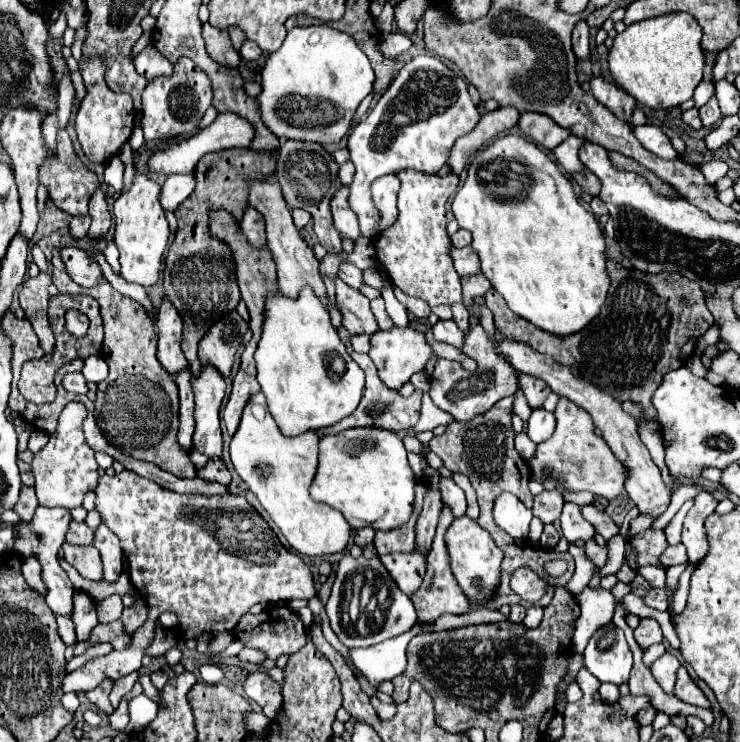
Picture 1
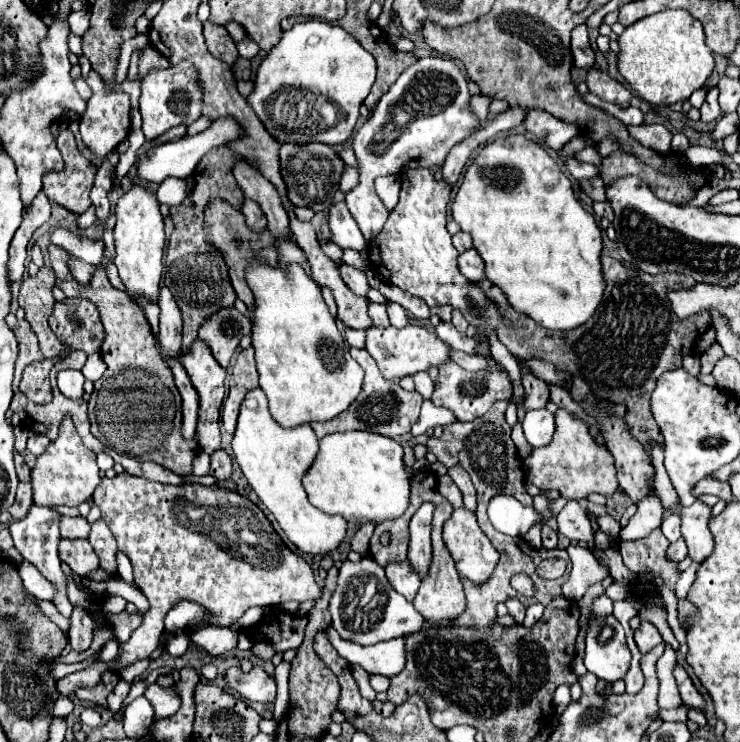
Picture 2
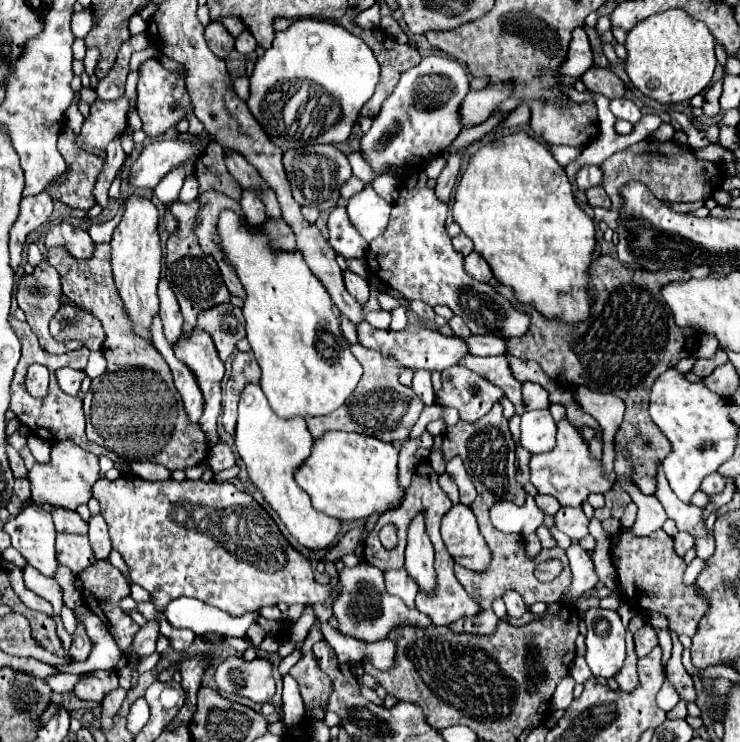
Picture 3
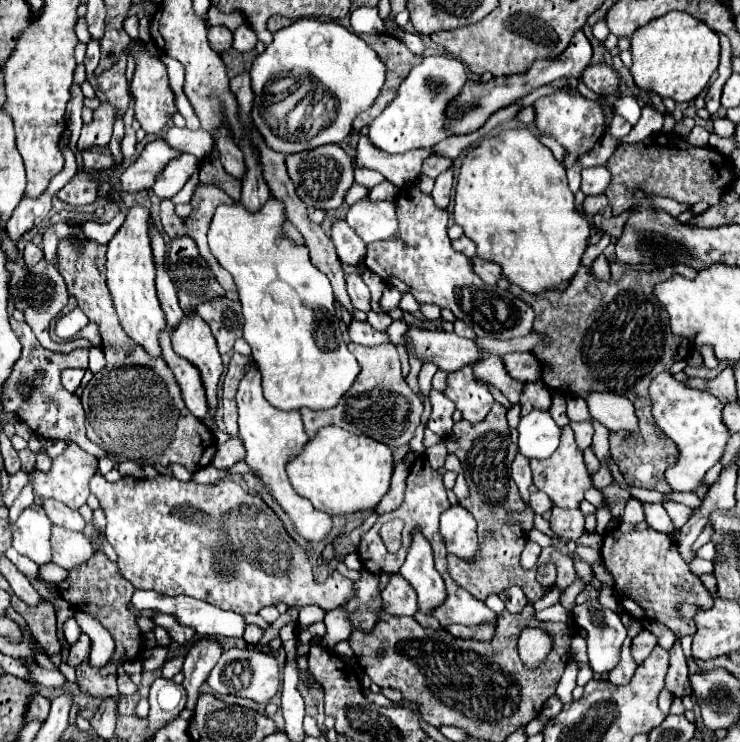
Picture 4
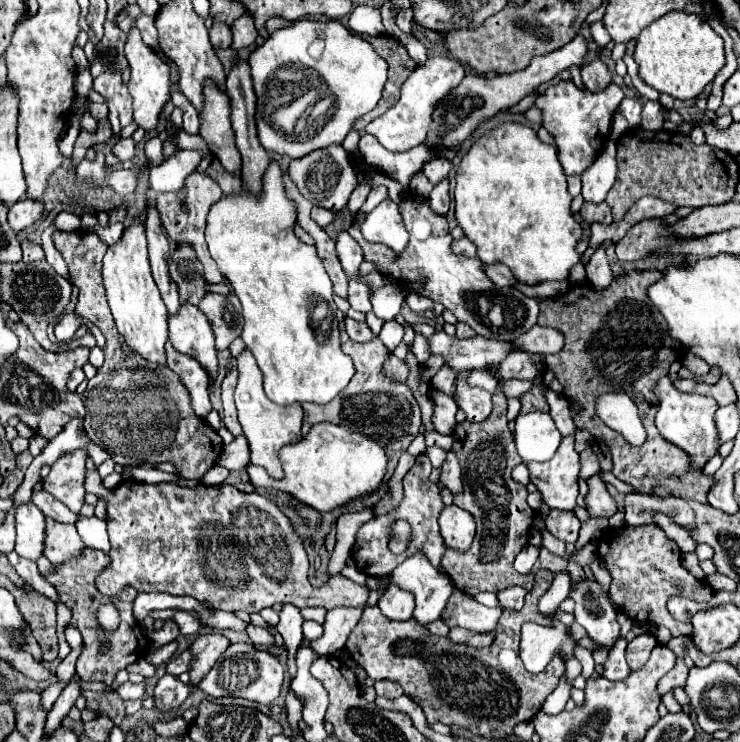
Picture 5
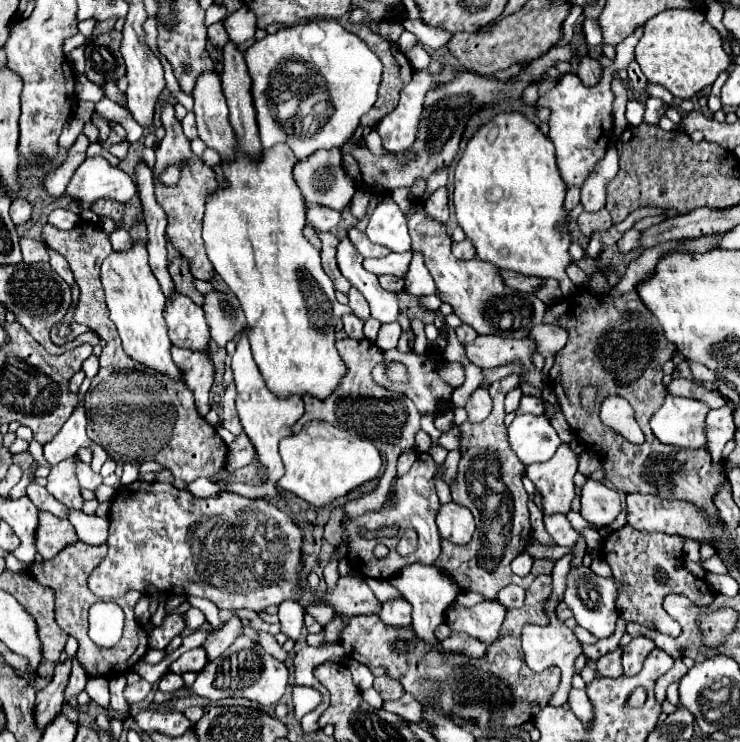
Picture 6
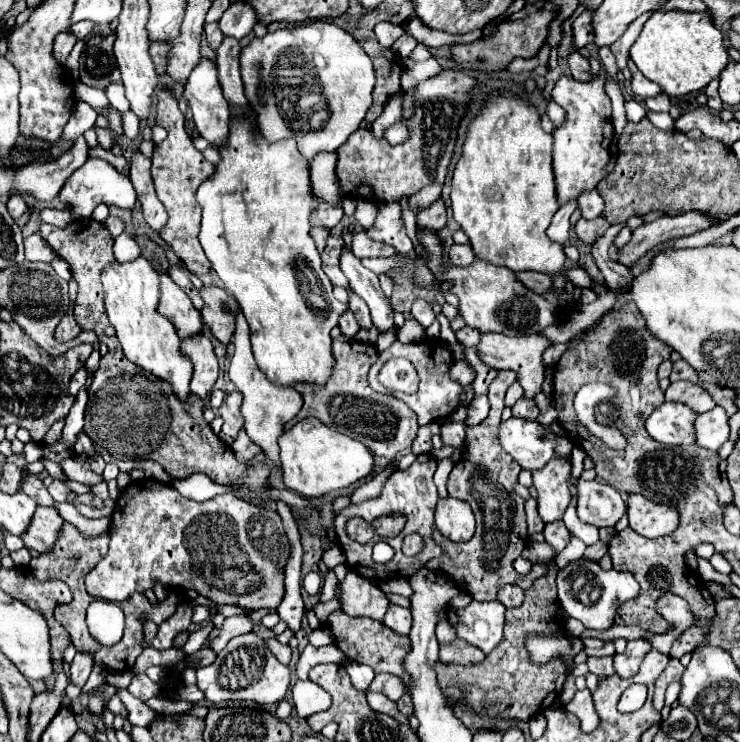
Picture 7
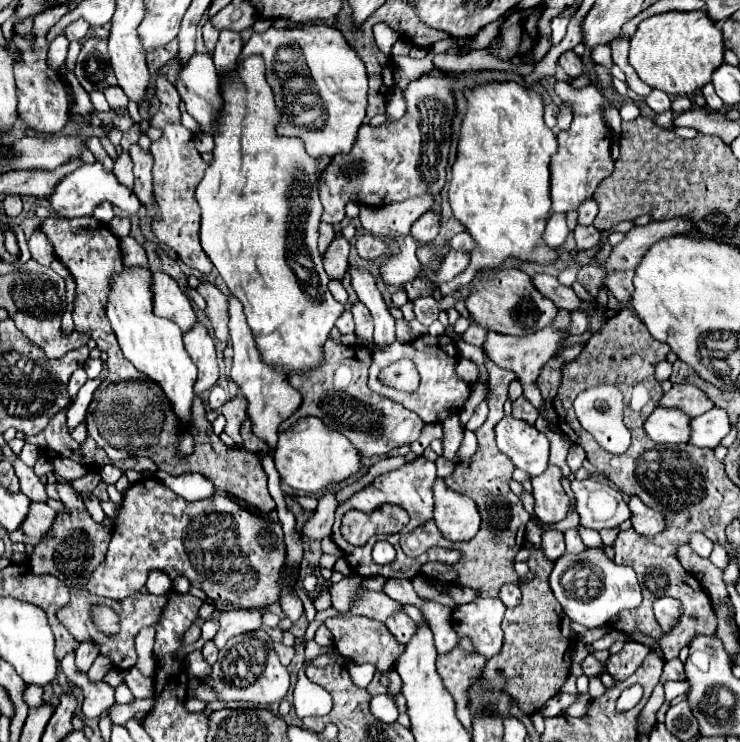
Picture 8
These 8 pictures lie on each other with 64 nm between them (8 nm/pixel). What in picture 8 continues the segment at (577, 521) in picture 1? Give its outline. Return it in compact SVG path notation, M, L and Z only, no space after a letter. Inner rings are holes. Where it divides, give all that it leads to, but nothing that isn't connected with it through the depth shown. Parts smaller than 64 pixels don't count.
M554 528L542 532L542 550L548 560L558 560L564 554L564 532Z

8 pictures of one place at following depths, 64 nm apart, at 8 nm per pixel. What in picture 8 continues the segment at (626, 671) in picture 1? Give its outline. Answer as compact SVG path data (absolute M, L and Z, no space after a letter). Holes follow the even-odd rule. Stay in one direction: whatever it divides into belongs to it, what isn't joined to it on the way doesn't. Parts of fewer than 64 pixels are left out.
M588 548L576 558L570 556L558 558L550 574L550 586L564 614L586 628L606 626L618 612L626 608L636 608L642 602L640 584L634 570L614 564L612 560L606 558L602 550L596 548Z

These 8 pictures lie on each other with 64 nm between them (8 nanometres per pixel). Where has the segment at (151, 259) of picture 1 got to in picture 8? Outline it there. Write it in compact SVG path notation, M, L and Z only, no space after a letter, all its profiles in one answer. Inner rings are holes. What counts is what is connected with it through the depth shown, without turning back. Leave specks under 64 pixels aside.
M142 266L124 268L118 274L112 274L110 296L106 304L106 316L116 332L118 344L124 356L142 372L148 374L170 398L176 416L184 422L184 432L180 436L178 452L188 456L194 450L194 438L188 432L190 424L190 406L194 398L194 382L196 382L196 366L188 356L182 344L180 328L166 318L158 318L152 312L152 272Z

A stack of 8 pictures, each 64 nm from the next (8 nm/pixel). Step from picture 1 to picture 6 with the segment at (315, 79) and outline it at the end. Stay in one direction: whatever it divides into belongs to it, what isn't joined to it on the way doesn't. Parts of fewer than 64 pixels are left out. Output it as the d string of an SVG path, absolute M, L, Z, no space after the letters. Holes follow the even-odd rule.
M318 20L282 28L254 42L246 52L252 78L256 120L264 148L286 142L298 160L306 160L320 148L344 144L360 124L360 118L378 100L382 80L380 58L356 34L342 28L336 20ZM284 98L304 98L294 116L294 130L288 132L274 116L274 104Z

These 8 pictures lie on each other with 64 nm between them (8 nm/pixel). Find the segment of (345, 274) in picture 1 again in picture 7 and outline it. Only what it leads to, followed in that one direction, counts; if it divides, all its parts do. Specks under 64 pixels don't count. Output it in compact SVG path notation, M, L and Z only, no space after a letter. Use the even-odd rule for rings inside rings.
M356 294L350 296L350 310L352 310L352 314L356 316L356 320L358 320L358 324L360 324L362 328L370 328L370 326L372 326L368 306L366 306L364 300L360 300Z

